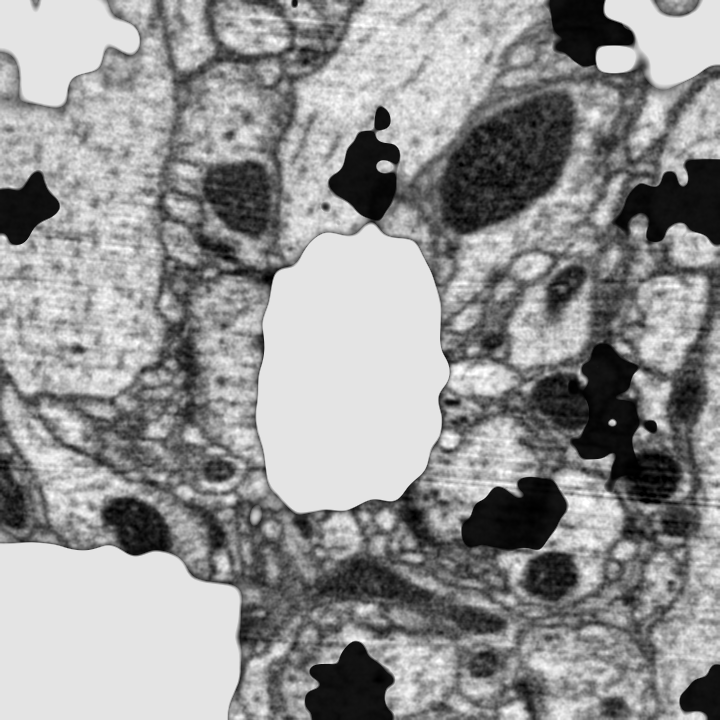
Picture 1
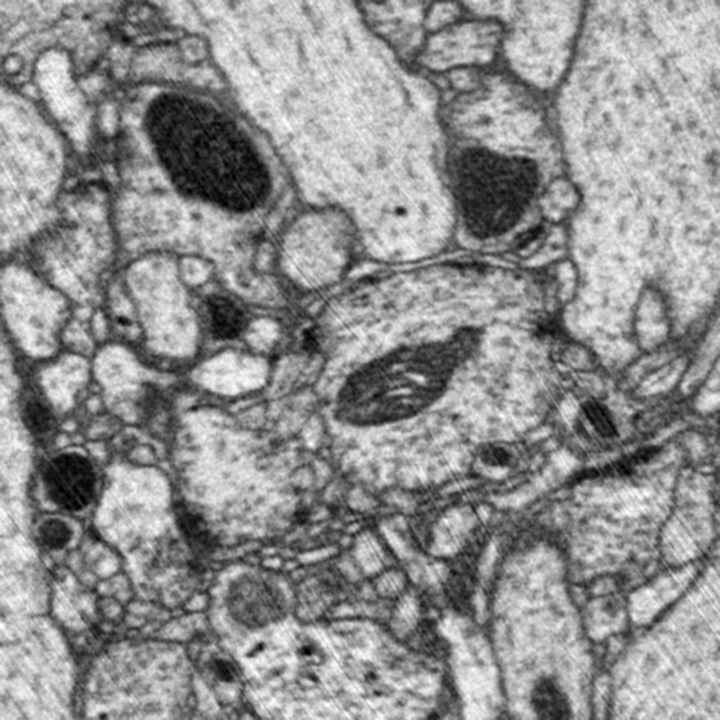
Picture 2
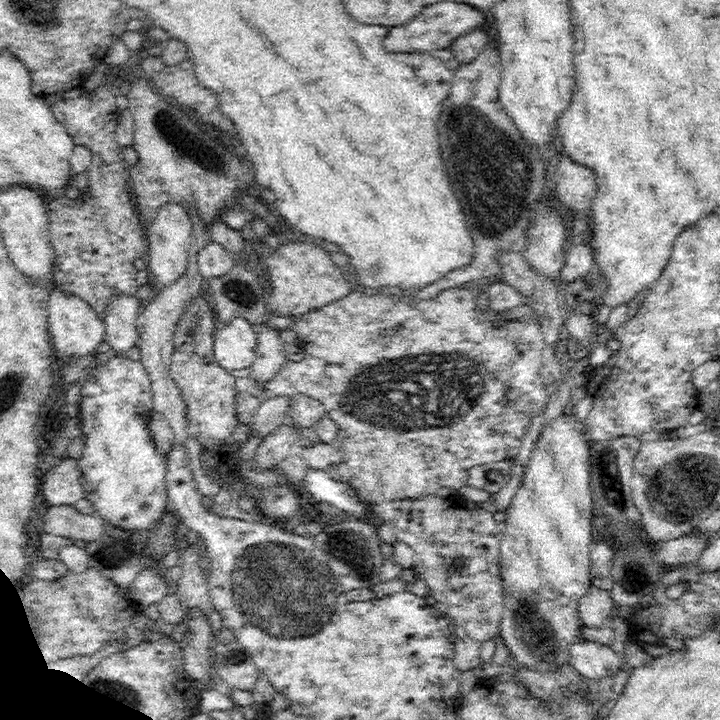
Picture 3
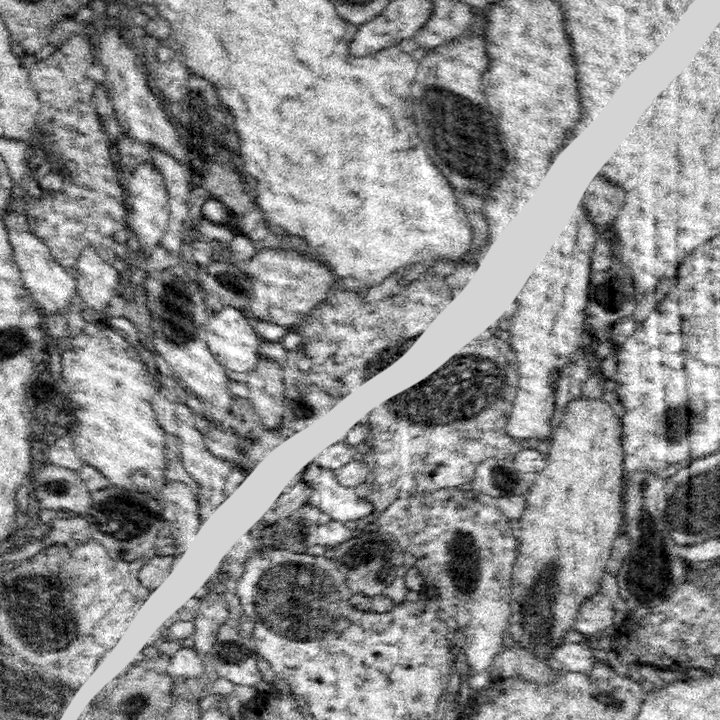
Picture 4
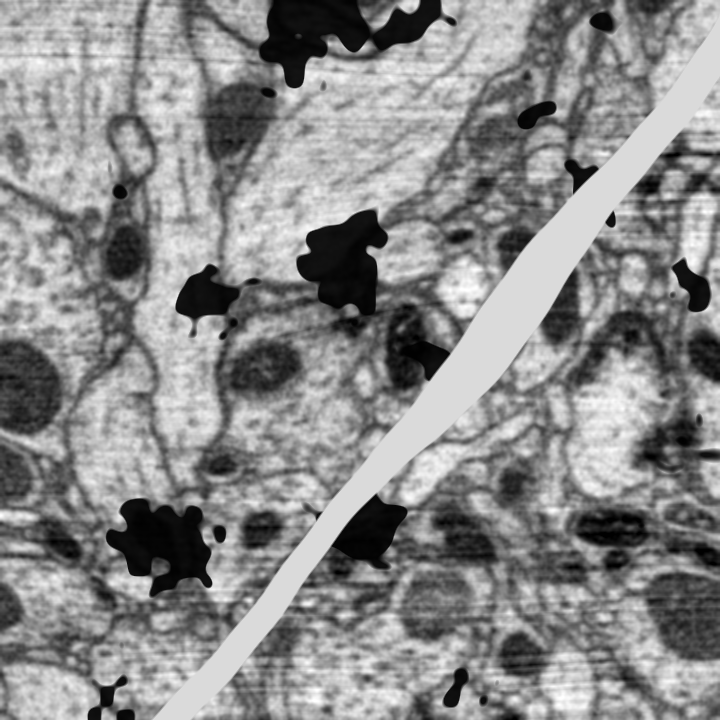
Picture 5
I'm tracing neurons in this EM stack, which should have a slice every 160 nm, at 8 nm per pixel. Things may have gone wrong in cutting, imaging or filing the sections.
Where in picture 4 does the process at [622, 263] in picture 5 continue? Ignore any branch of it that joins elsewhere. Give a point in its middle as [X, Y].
[95, 278]

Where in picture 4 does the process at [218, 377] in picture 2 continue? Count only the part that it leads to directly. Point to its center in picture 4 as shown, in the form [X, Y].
[233, 338]

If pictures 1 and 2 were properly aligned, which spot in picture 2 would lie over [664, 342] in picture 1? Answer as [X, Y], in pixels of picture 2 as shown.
[50, 351]

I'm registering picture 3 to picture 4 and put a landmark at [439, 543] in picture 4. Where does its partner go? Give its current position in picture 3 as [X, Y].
[431, 536]

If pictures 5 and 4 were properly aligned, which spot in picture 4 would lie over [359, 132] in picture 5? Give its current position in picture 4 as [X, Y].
[342, 142]

